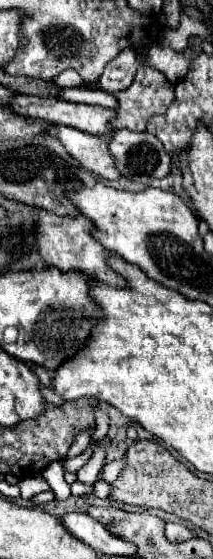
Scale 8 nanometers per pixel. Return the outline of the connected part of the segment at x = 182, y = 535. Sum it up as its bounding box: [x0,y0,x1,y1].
[165,523,197,541]

